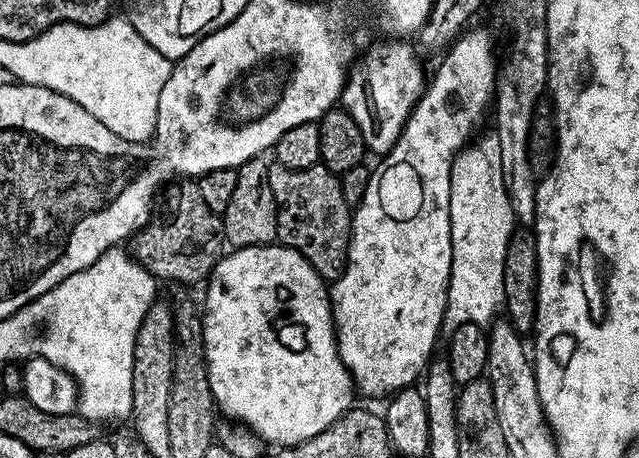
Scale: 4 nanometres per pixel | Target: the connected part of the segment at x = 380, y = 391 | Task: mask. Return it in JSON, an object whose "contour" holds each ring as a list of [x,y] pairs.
{"contour":[[[485,29],[464,31],[450,45],[447,54],[440,62],[435,77],[432,80],[430,77],[424,87],[423,95],[415,103],[397,142],[386,153],[387,165],[383,173],[371,179],[365,198],[361,198],[354,209],[347,265],[329,288],[339,357],[362,395],[364,392],[367,396],[386,397],[402,388],[412,387],[424,375],[433,356],[431,351],[435,348],[435,339],[443,328],[453,262],[449,218],[451,162],[455,153],[472,143],[473,137],[480,131],[479,123],[486,112],[488,115],[493,104],[497,79],[497,56],[495,60],[495,48]]]}

